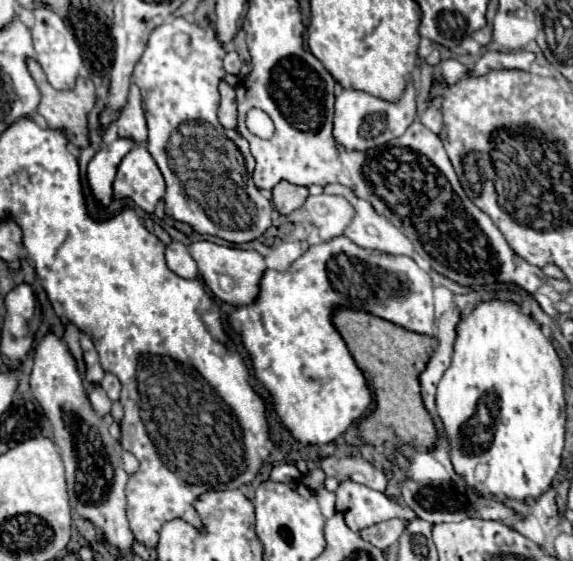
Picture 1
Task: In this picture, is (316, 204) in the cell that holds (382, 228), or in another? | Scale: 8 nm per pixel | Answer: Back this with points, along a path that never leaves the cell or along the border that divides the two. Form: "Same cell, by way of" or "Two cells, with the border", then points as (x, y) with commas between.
Two cells, with the border (324, 192), (329, 195), (345, 196), (355, 208), (355, 216), (351, 224), (345, 229), (343, 235)

